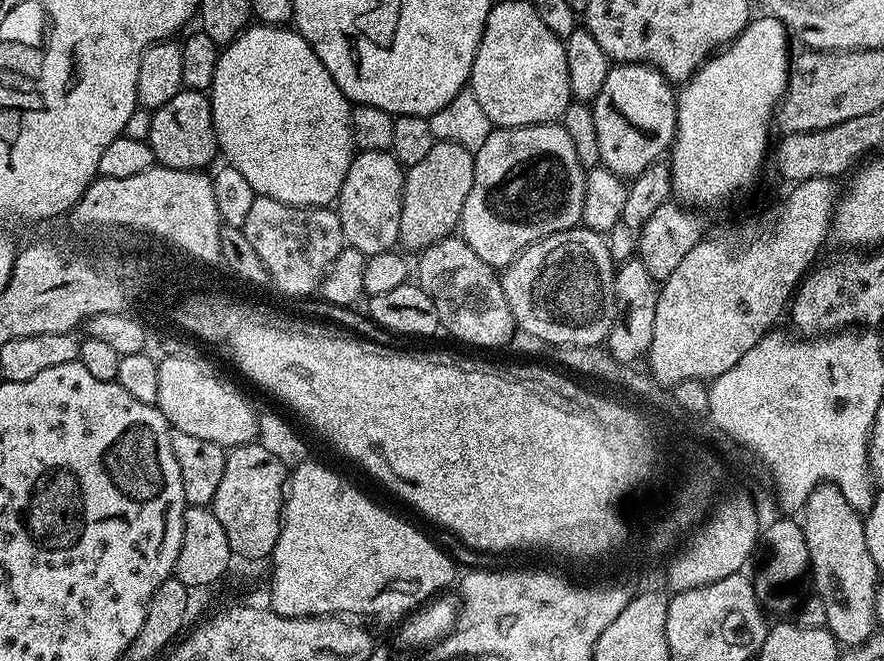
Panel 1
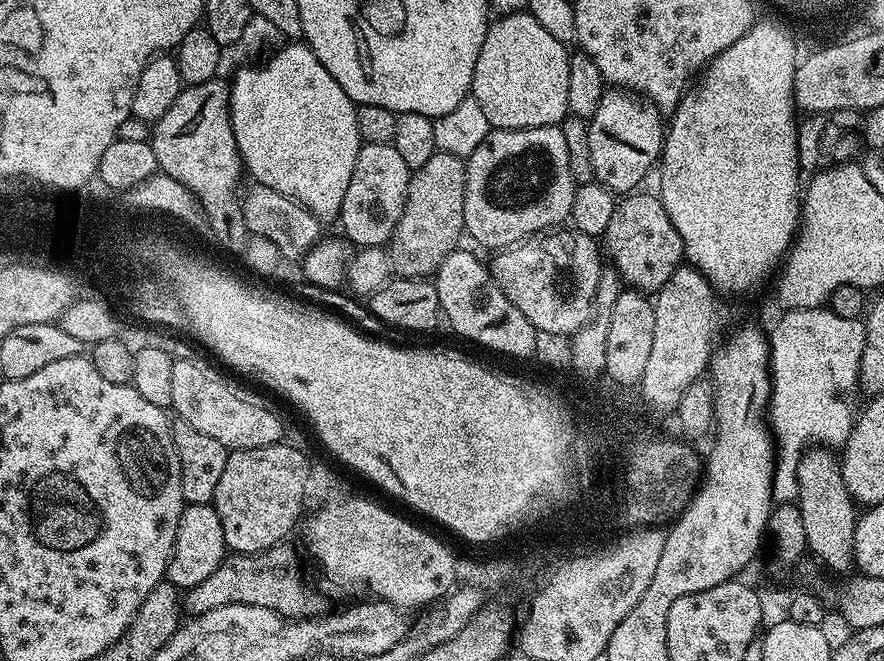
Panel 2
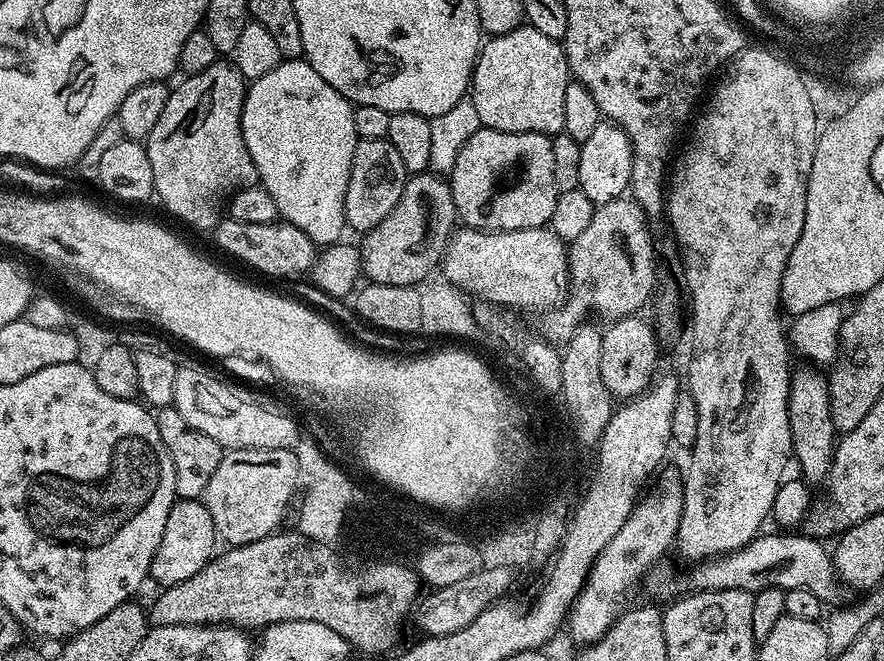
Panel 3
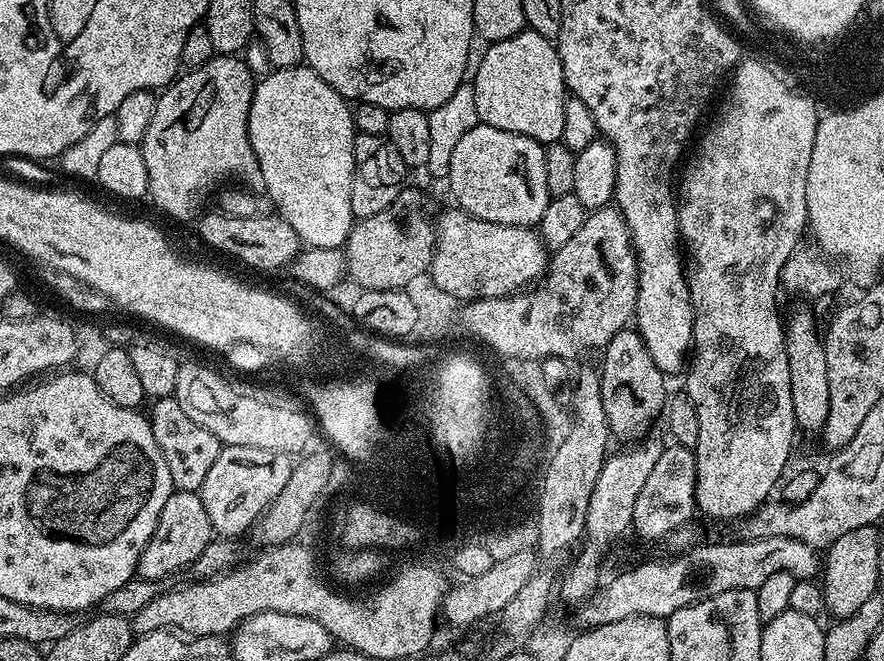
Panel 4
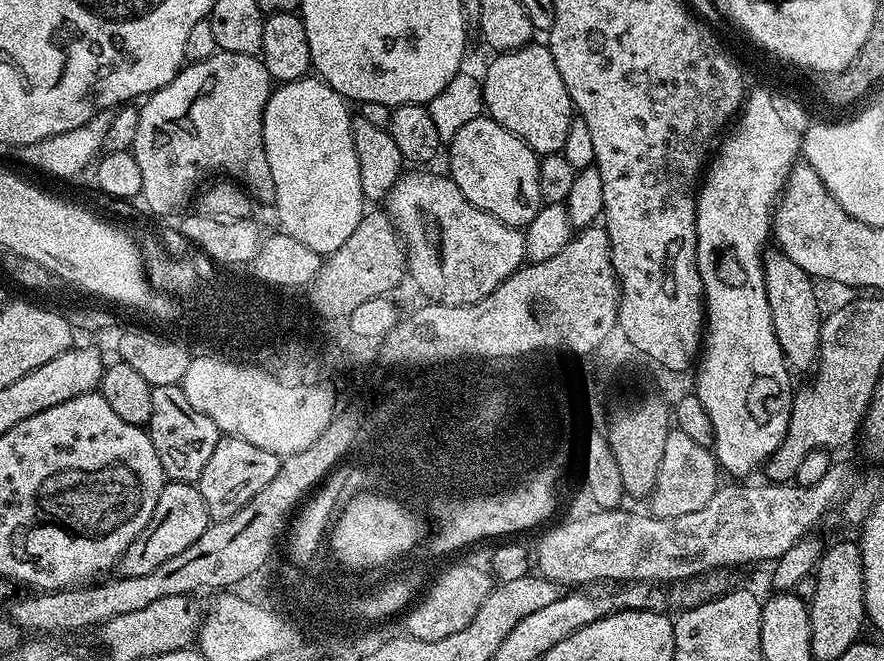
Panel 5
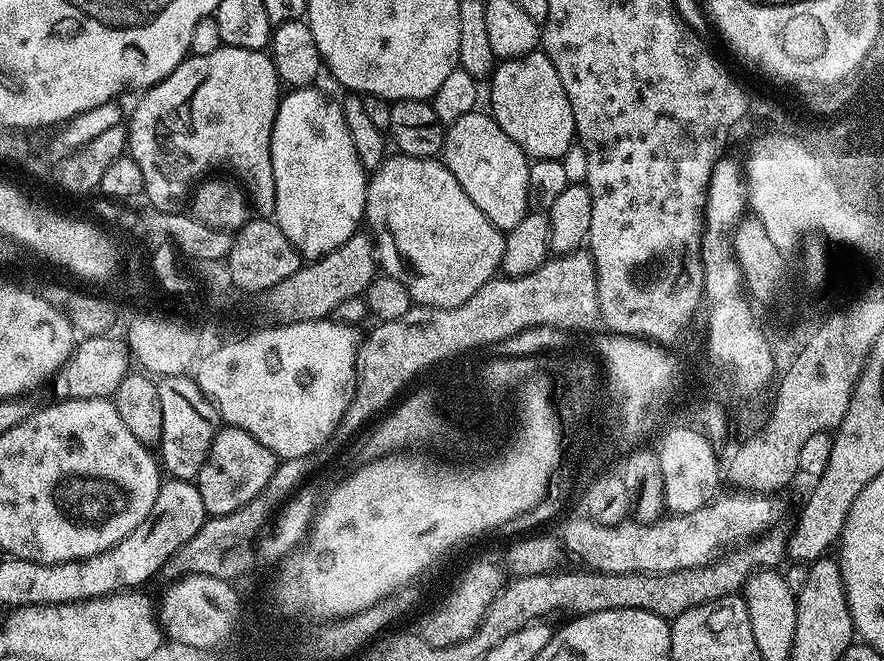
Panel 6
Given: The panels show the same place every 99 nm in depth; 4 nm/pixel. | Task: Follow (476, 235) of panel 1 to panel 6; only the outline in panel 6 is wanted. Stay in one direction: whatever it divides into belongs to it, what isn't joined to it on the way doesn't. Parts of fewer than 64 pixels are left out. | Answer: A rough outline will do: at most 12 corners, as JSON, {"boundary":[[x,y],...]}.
{"boundary":[[487,111],[447,125],[442,162],[507,234],[527,216],[529,157]]}

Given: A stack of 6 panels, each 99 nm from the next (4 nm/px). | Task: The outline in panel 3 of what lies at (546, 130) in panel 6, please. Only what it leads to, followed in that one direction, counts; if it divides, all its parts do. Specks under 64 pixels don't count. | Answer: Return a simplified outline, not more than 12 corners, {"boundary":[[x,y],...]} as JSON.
{"boundary":[[521,26],[483,41],[485,128],[564,131],[568,59]]}

